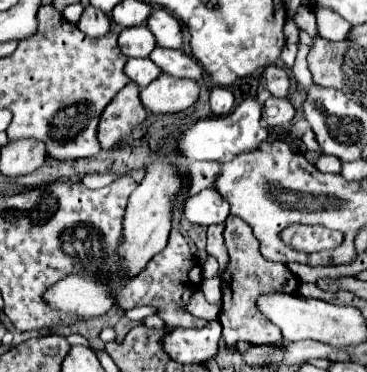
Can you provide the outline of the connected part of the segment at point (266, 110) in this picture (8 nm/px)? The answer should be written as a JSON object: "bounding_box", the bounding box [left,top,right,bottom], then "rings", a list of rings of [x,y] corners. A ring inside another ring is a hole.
{"bounding_box":[263,97,295,127],"rings":[[[269,97],[263,105],[263,121],[269,127],[285,127],[291,123],[295,115],[293,105],[289,103],[287,97]]]}

